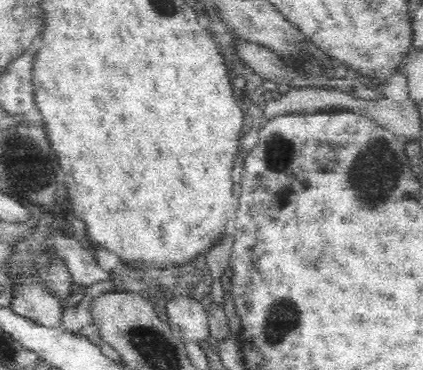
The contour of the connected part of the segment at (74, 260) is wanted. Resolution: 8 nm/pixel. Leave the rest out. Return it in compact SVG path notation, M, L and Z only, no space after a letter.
M54 228L51 238L54 240L54 255L60 255L66 261L75 286L90 286L101 281L108 281L116 274L116 272L106 272L104 268L100 268L98 261L88 253L87 247L77 244L74 238L66 237L62 230Z

